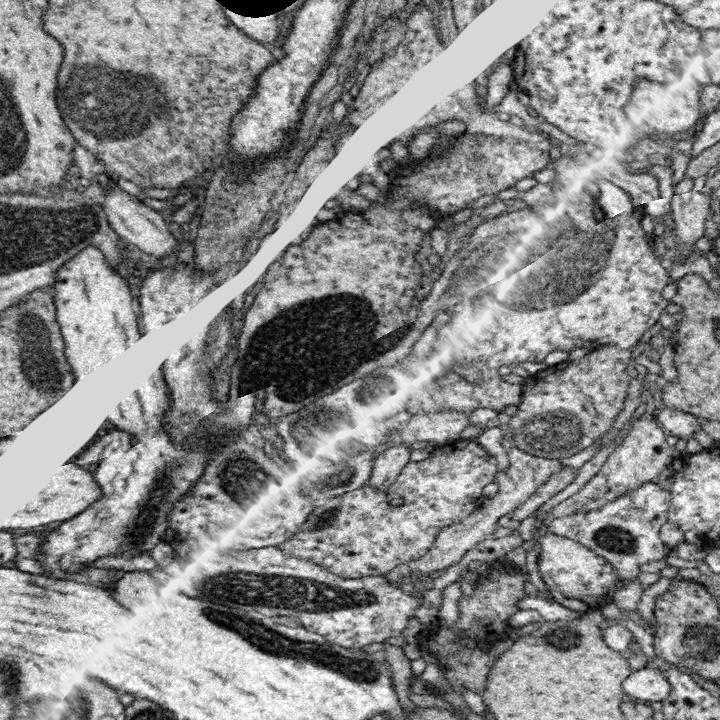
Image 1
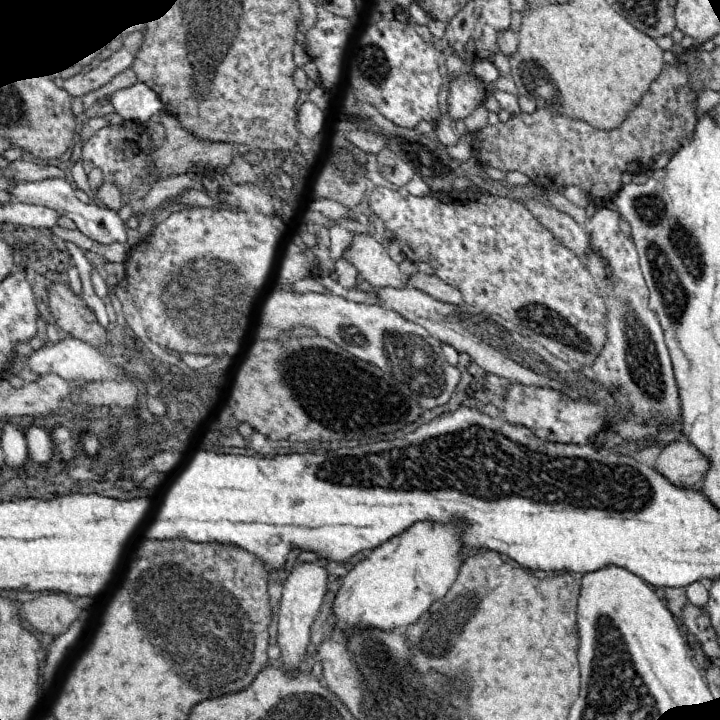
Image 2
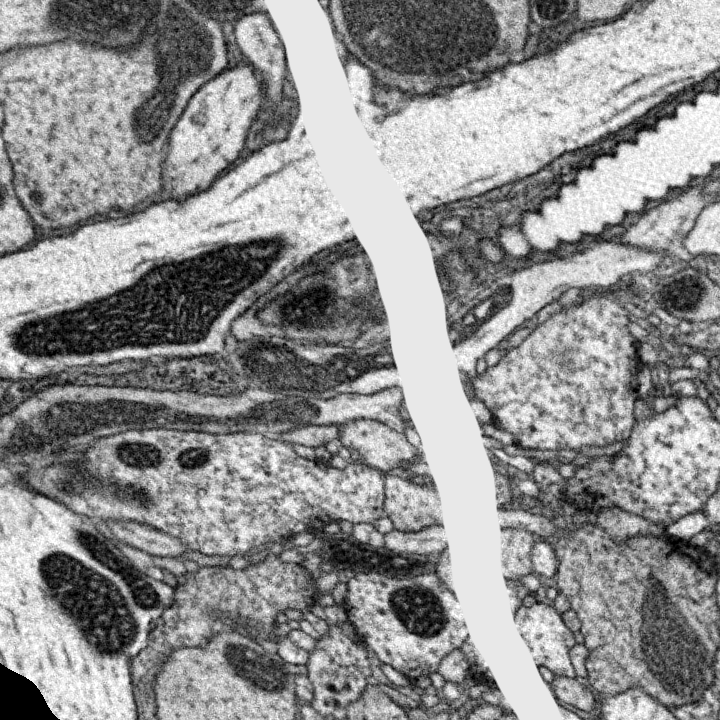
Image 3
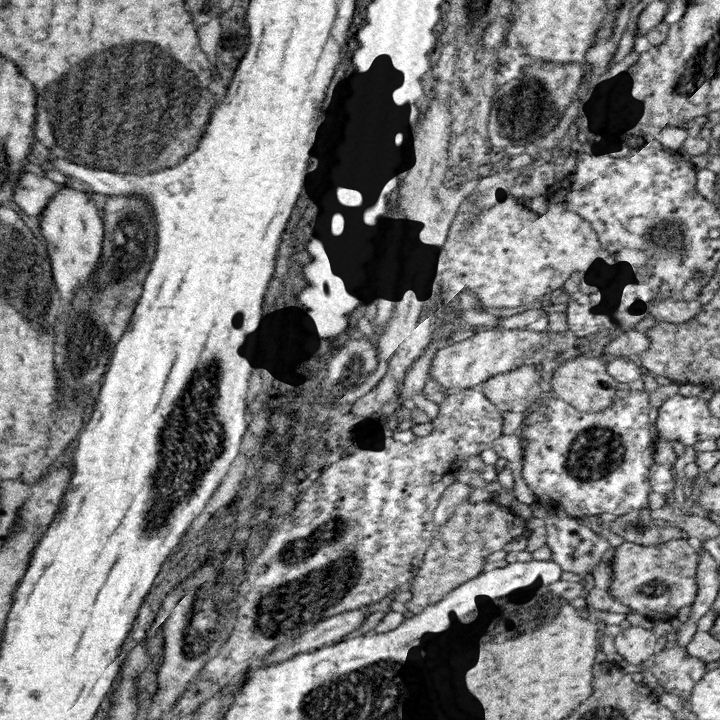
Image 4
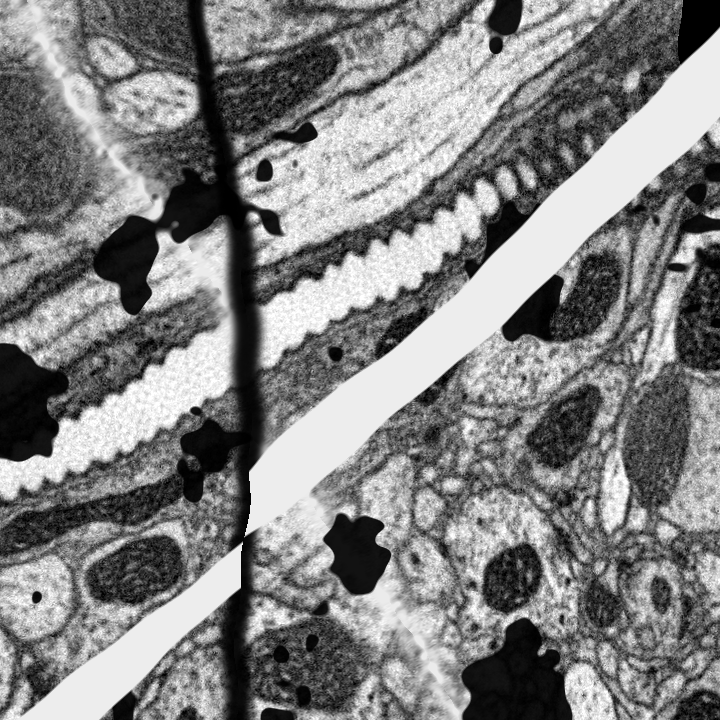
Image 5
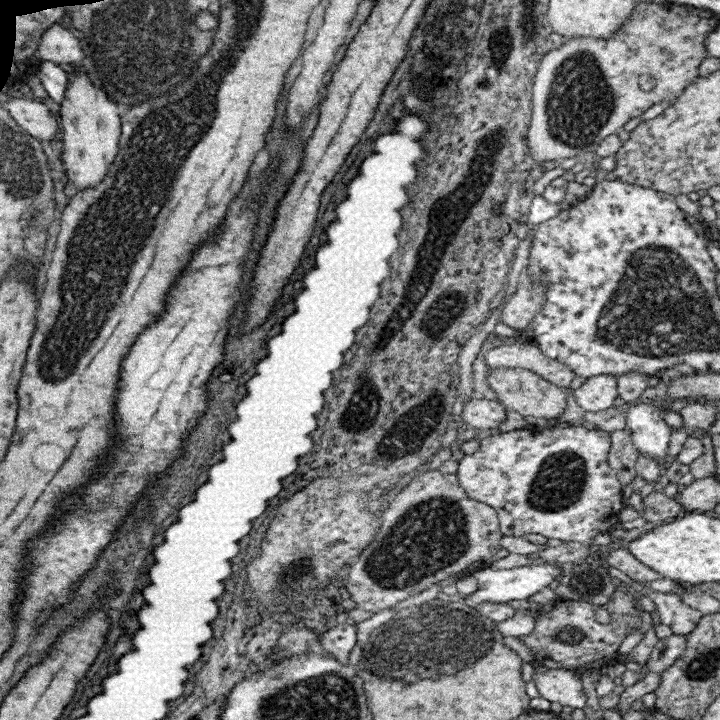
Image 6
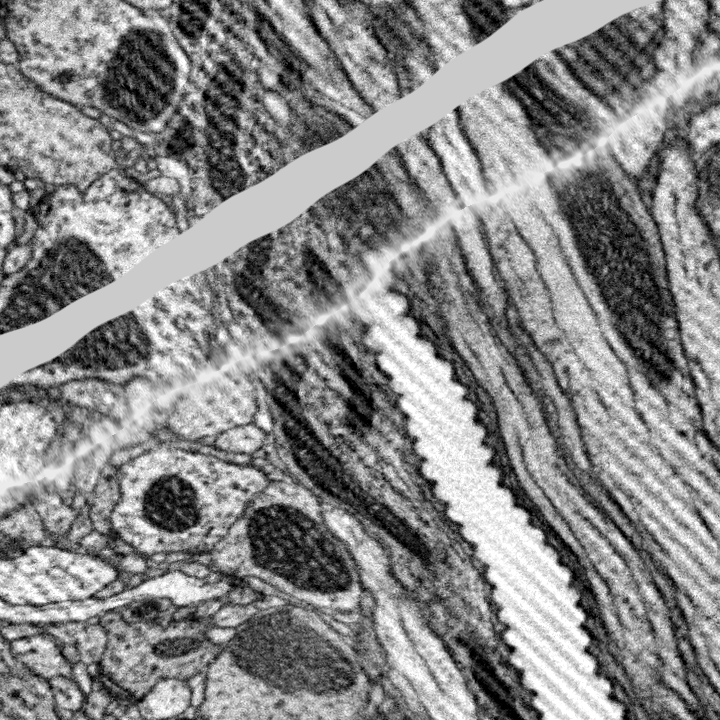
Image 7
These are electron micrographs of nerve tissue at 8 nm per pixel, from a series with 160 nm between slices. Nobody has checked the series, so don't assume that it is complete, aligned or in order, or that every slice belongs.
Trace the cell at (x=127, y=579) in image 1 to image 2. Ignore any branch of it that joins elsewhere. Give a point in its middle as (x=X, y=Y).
(x=680, y=461)

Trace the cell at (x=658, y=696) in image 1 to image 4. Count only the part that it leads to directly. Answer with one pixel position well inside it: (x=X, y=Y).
(x=635, y=644)

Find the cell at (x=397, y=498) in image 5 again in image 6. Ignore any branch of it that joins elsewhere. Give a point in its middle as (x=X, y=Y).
(x=520, y=355)

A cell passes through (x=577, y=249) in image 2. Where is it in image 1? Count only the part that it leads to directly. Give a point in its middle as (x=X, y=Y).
(x=525, y=473)

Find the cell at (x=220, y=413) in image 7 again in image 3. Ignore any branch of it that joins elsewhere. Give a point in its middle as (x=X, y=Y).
(x=508, y=553)

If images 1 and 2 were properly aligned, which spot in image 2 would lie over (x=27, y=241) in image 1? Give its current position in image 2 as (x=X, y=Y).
(x=381, y=657)

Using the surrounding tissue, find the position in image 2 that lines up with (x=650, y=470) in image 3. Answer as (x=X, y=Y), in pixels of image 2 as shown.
(x=166, y=167)

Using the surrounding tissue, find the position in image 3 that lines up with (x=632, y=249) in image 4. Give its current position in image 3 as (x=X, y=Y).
(x=632, y=475)

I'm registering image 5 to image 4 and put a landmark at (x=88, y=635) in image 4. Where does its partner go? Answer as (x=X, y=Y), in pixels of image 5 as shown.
(x=544, y=41)

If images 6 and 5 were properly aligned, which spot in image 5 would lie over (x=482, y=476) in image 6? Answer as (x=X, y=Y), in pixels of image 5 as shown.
(x=489, y=497)

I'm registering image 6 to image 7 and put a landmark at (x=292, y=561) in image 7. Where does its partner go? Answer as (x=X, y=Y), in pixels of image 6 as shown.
(x=423, y=548)

